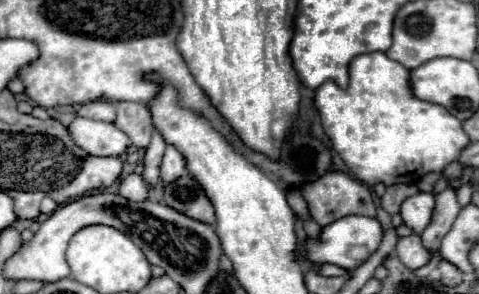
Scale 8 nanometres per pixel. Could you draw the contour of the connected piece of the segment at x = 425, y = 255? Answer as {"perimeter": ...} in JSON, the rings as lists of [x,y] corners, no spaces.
{"perimeter":[[[410,234],[406,238],[400,238],[396,244],[396,254],[402,260],[402,264],[406,264],[410,270],[422,268],[430,262],[430,250],[422,244],[422,238],[418,234]]]}

